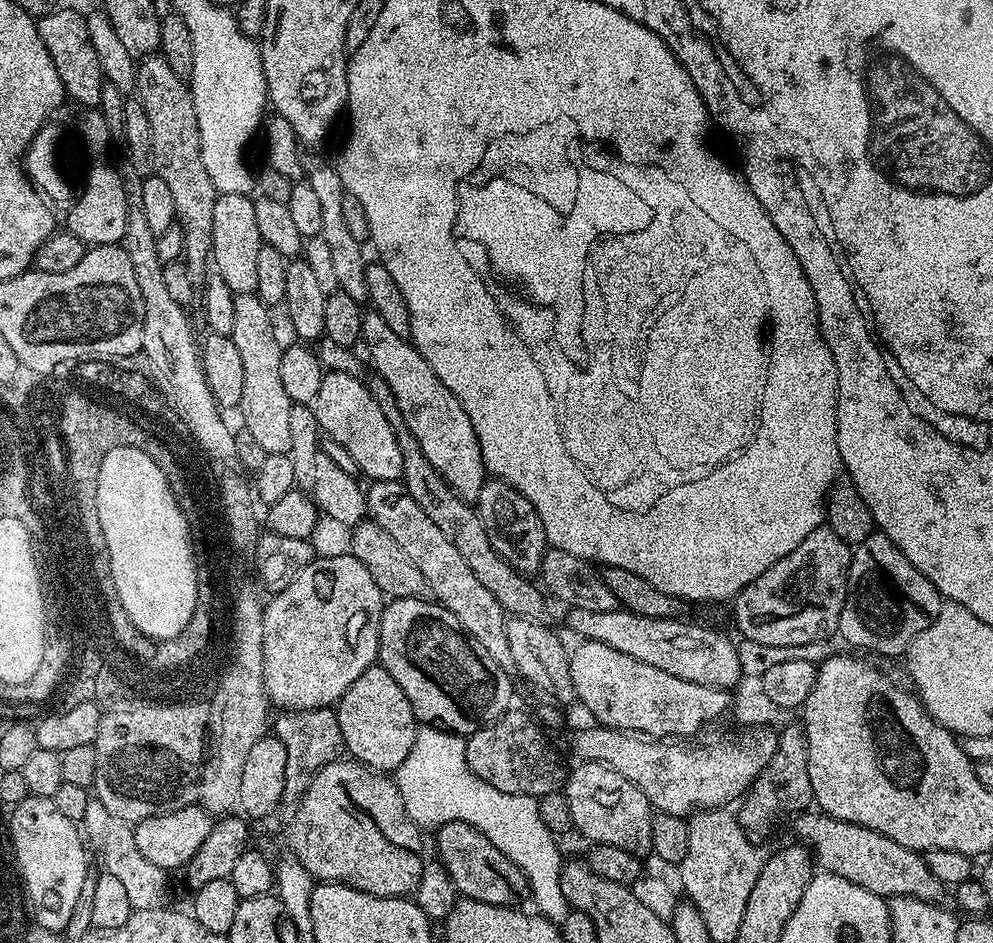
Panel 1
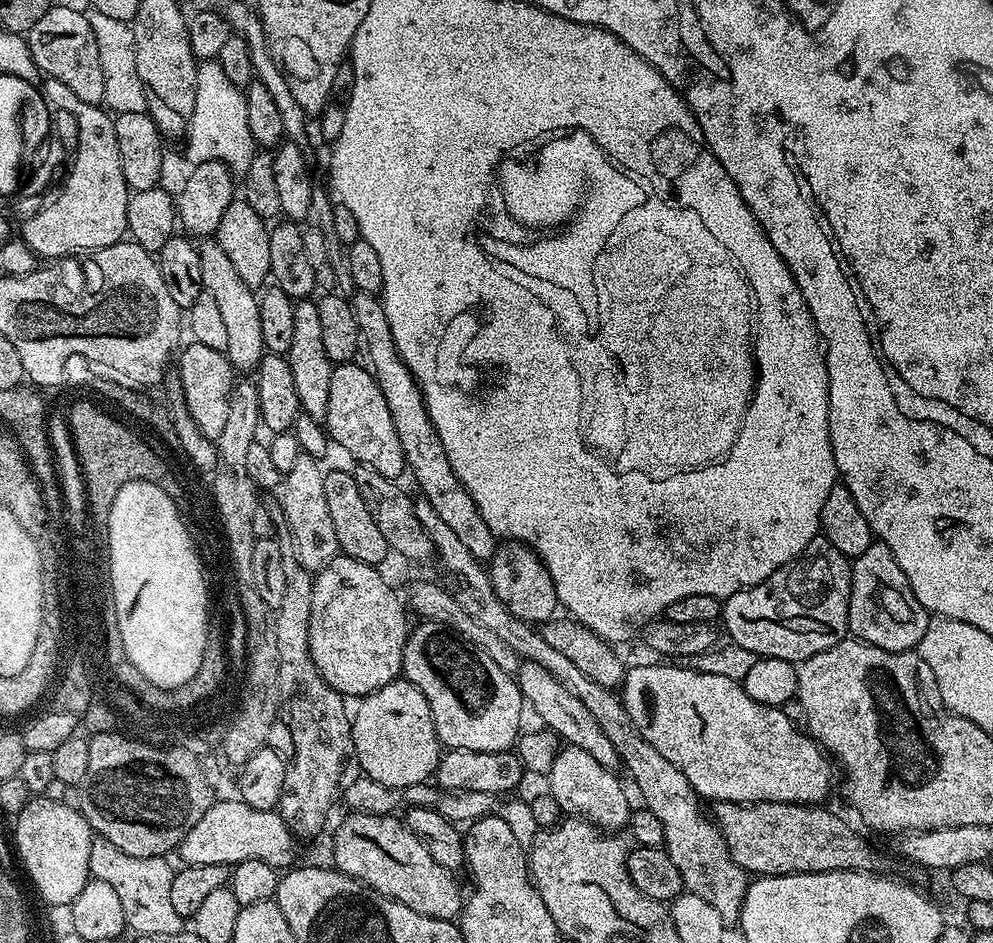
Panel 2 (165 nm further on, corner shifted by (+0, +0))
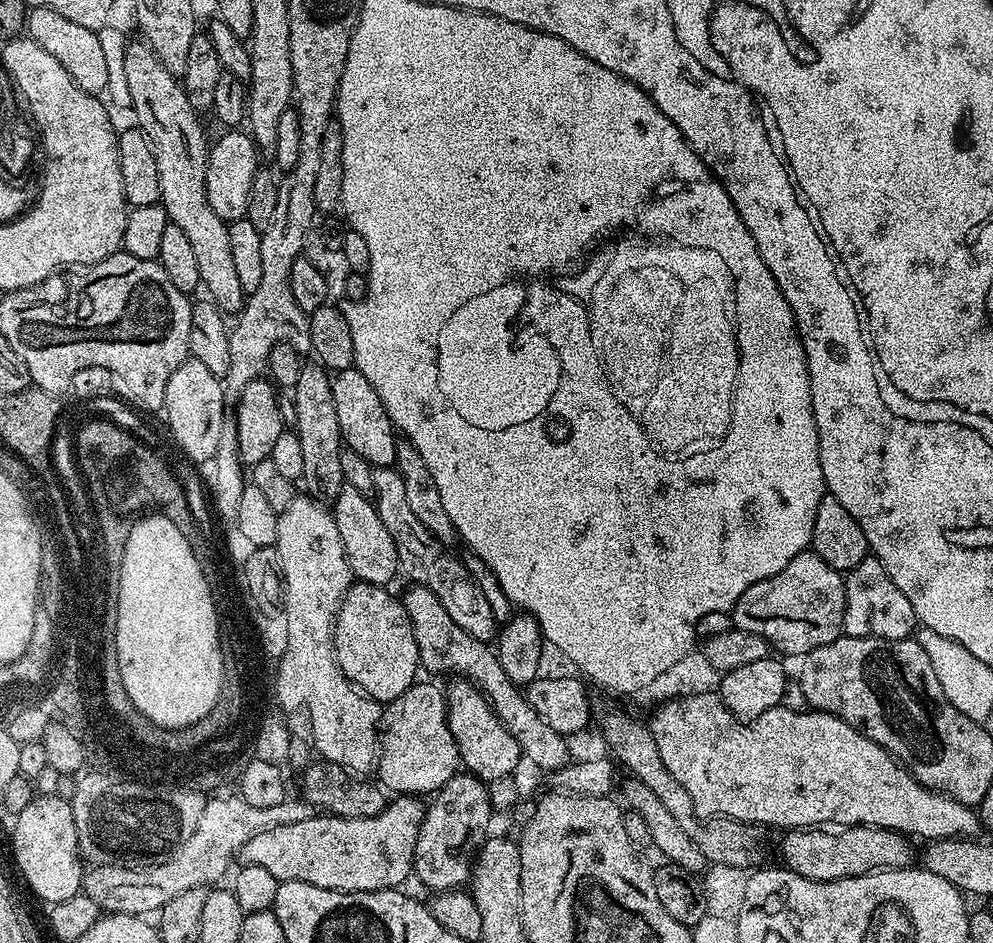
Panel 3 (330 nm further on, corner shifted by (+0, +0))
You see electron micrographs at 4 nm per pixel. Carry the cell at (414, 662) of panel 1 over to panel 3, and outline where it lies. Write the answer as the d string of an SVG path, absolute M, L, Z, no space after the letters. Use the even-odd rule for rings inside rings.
M463 678L453 679L452 685L447 685L446 699L448 702L448 725L450 726L450 734L454 738L454 742L458 746L458 754L460 755L460 763L471 775L478 777L485 782L511 777L516 771L515 768L522 764L520 747L518 742L514 742L514 734L510 734L510 730L498 718L498 714L492 709L488 699L485 698L483 692L471 684L469 680Z

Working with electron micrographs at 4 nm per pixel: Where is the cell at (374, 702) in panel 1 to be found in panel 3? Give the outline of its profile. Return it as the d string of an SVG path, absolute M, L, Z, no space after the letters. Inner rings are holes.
M417 682L410 685L398 698L383 705L378 729L378 773L380 772L381 780L379 783L389 793L417 798L427 797L429 794L439 792L442 786L446 786L450 778L458 775L460 767L458 746L450 734L448 725L448 702L443 687Z

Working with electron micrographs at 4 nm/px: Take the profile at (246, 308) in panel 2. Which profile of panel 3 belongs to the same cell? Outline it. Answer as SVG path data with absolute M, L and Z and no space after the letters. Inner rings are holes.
M136 38L125 46L126 79L132 99L131 111L136 111L135 123L150 142L154 150L154 162L158 162L158 186L160 187L160 203L164 205L171 224L179 226L190 241L194 250L194 259L198 262L198 274L207 299L211 300L225 314L239 313L244 307L246 293L242 290L242 282L238 282L238 274L234 267L234 257L230 251L230 234L228 224L214 214L210 202L206 198L206 166L208 165L209 137L204 137L204 128L200 125L198 110L190 106L190 98L186 94L183 83L173 76L166 66L162 66L154 50L143 39Z

